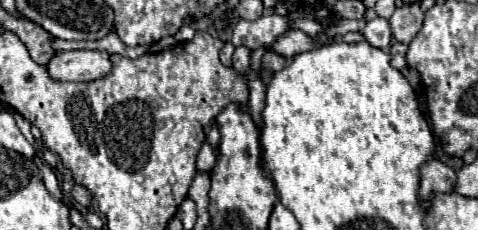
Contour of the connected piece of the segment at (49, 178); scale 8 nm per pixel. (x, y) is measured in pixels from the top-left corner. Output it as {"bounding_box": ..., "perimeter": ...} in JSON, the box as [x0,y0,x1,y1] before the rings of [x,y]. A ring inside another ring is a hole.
{"bounding_box":[34,156,62,200],"perimeter":[[[38,156],[34,158],[34,162],[40,166],[40,172],[42,172],[42,178],[44,178],[44,184],[46,184],[46,188],[48,188],[48,190],[54,194],[54,198],[62,200],[62,192],[60,192],[60,186],[58,186],[58,180],[56,180],[54,172],[52,172],[52,170],[50,170],[46,164],[42,164]]]}

